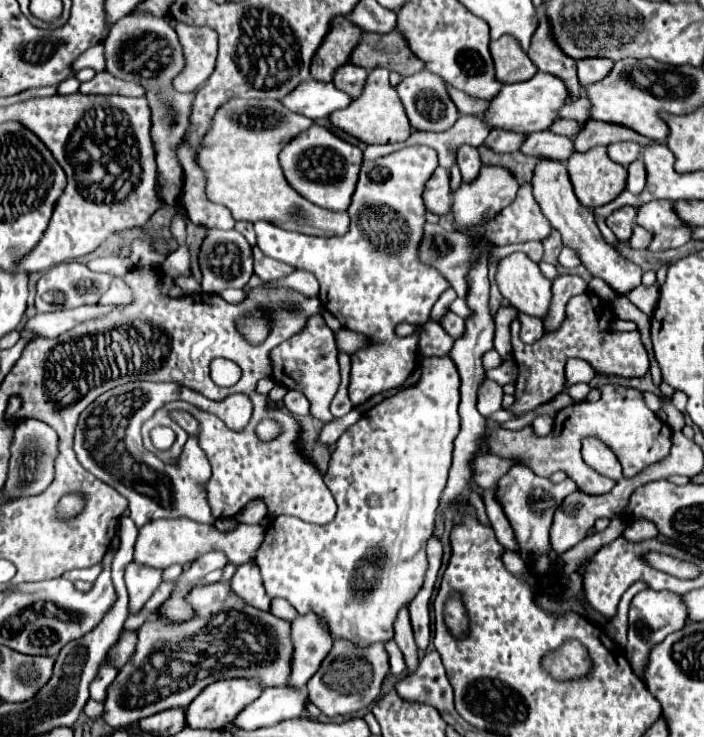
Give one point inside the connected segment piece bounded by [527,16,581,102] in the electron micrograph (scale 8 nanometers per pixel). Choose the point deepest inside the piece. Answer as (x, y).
(547, 57)

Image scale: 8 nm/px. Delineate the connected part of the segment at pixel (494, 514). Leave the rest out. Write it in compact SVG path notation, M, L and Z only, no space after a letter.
M485 490L483 494L485 506L487 506L487 516L493 526L495 536L505 549L520 553L519 545L515 539L513 529L507 520L499 502L495 500L495 490Z

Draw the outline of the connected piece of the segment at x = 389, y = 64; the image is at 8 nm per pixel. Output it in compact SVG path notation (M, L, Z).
M363 32L359 38L359 46L351 52L349 58L351 64L361 66L365 70L373 68L387 68L391 72L405 76L417 74L425 68L425 64L411 54L401 34L375 34L375 32Z

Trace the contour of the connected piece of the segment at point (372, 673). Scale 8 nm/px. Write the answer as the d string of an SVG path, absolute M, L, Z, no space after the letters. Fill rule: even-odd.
M335 638L327 658L323 660L315 676L307 682L309 702L313 702L329 718L353 714L369 706L377 698L381 682L387 672L389 672L389 656L381 642L375 642L371 646L355 646L355 642Z

